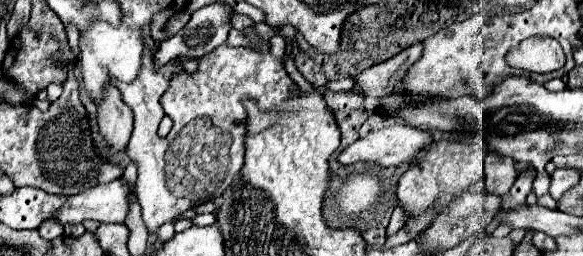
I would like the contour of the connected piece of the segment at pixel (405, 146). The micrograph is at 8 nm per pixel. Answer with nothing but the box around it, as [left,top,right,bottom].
[337,124,433,166]

